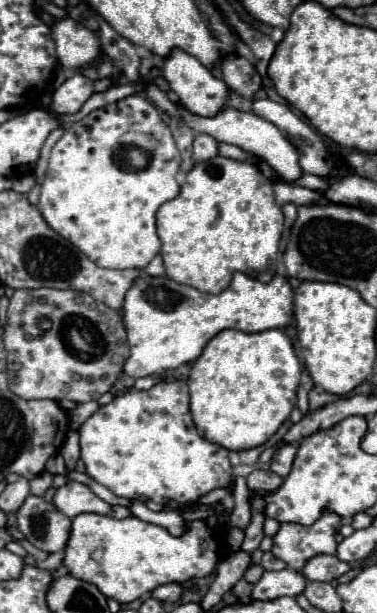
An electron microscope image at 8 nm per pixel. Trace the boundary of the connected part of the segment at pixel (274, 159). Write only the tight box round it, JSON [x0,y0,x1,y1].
[178,104,304,182]

